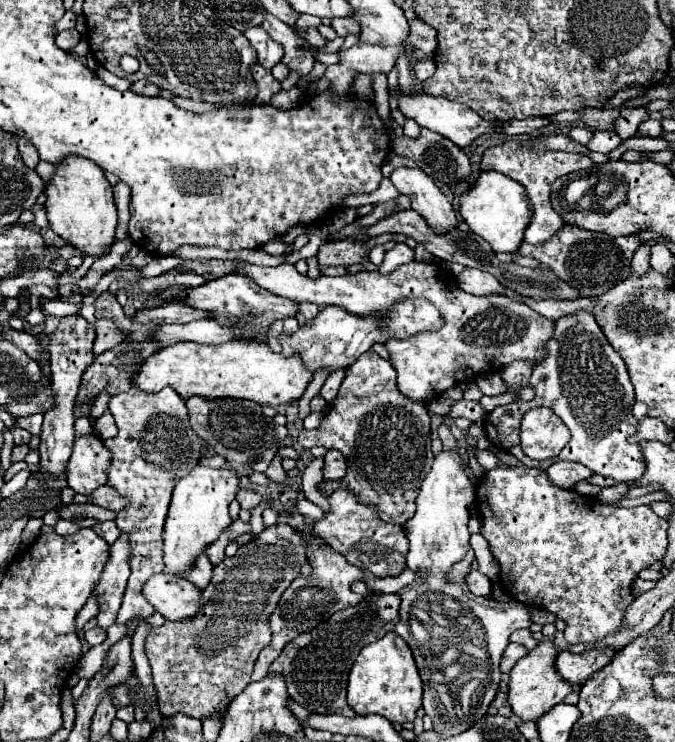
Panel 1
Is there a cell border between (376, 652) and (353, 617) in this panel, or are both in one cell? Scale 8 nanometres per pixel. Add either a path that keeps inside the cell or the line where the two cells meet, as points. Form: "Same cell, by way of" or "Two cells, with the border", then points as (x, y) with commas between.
Two cells, with the border (356, 714), (347, 701), (348, 676), (351, 667), (363, 647), (382, 639), (387, 633), (393, 631)

